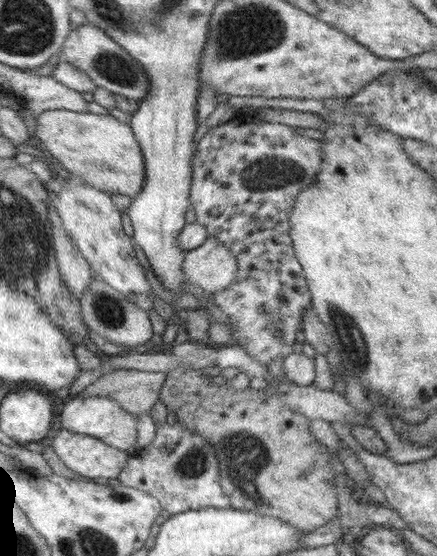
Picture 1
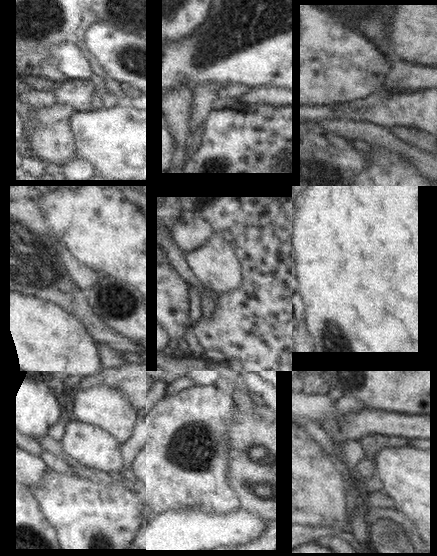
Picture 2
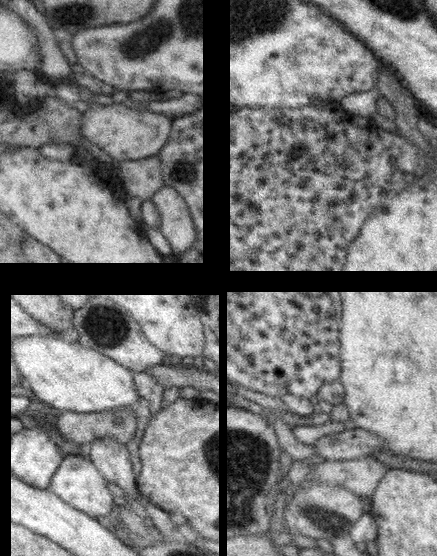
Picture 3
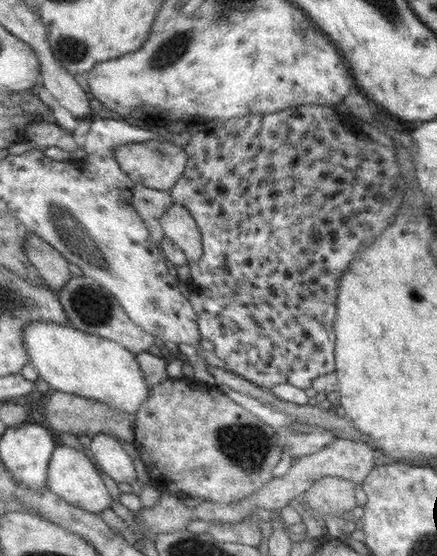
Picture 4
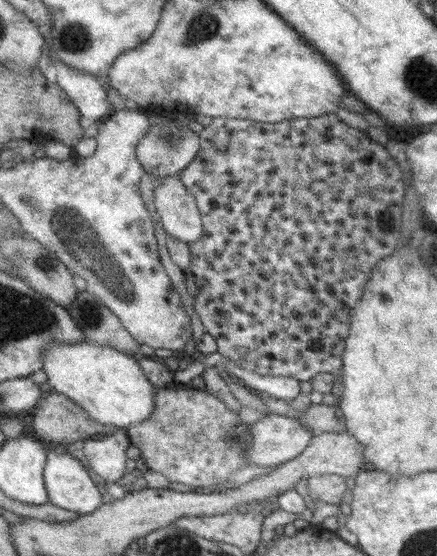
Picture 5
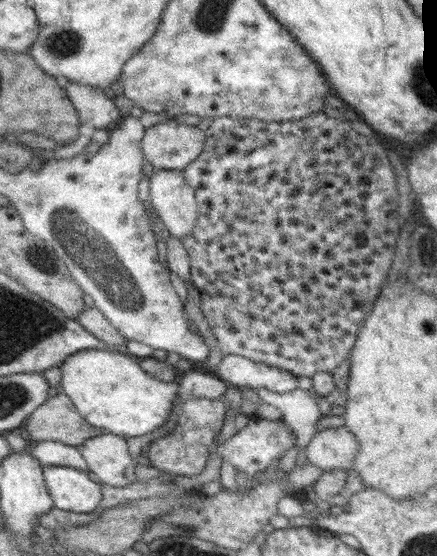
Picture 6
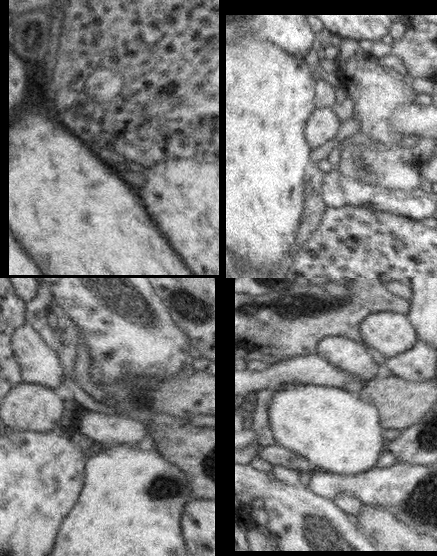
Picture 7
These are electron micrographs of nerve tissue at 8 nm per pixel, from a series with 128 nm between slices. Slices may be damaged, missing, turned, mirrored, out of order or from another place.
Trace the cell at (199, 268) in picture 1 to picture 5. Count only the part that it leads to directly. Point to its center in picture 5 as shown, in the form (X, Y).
(180, 213)

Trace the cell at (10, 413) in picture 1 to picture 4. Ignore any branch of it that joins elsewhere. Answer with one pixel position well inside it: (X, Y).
(25, 450)

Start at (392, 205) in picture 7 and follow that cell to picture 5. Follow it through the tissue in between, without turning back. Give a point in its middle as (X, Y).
(282, 388)

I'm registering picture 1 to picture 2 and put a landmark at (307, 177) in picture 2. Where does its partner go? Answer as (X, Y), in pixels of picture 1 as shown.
(294, 172)

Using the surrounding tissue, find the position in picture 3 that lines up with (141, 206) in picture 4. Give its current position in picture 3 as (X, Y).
(127, 183)

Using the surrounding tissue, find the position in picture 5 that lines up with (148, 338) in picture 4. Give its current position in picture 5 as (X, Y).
(145, 341)

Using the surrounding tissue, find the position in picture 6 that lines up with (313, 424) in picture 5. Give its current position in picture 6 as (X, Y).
(313, 424)

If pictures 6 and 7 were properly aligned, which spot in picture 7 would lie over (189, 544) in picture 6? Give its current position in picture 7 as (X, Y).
(259, 290)

